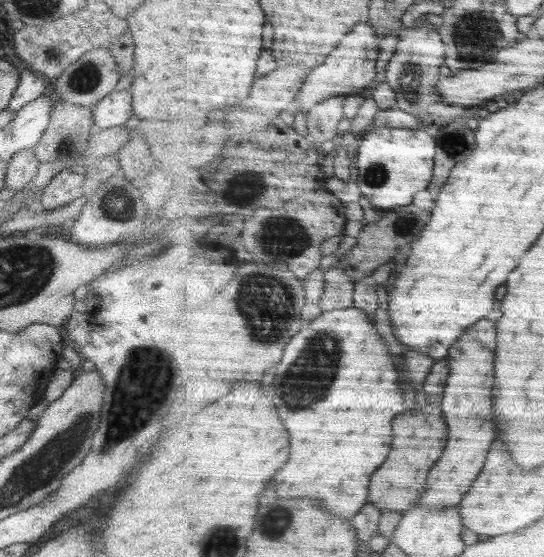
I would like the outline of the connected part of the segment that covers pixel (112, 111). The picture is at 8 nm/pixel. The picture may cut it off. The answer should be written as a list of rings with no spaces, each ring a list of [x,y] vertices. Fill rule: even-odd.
[[[126,90],[122,92],[108,93],[101,98],[92,109],[94,127],[108,129],[118,124],[124,124],[130,118],[130,94]]]

